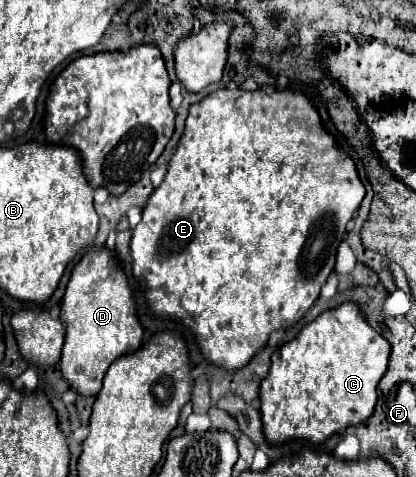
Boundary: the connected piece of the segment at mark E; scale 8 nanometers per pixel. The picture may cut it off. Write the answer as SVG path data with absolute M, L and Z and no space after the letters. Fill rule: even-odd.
M267 86L247 92L243 88L223 88L201 102L193 104L189 116L185 120L183 136L177 144L177 150L169 162L165 180L159 188L149 196L141 222L133 228L131 236L131 258L133 258L133 278L145 284L145 300L147 308L157 318L173 318L179 320L193 336L203 354L203 358L225 370L239 370L249 364L249 360L267 344L271 332L281 330L289 324L295 324L303 318L309 306L317 300L321 286L327 282L333 272L333 258L337 254L337 246L345 236L345 226L351 220L353 212L359 208L365 198L365 186L359 180L355 162L347 156L347 152L335 142L335 138L323 128L321 118L311 104L311 100L297 90L271 90Z

